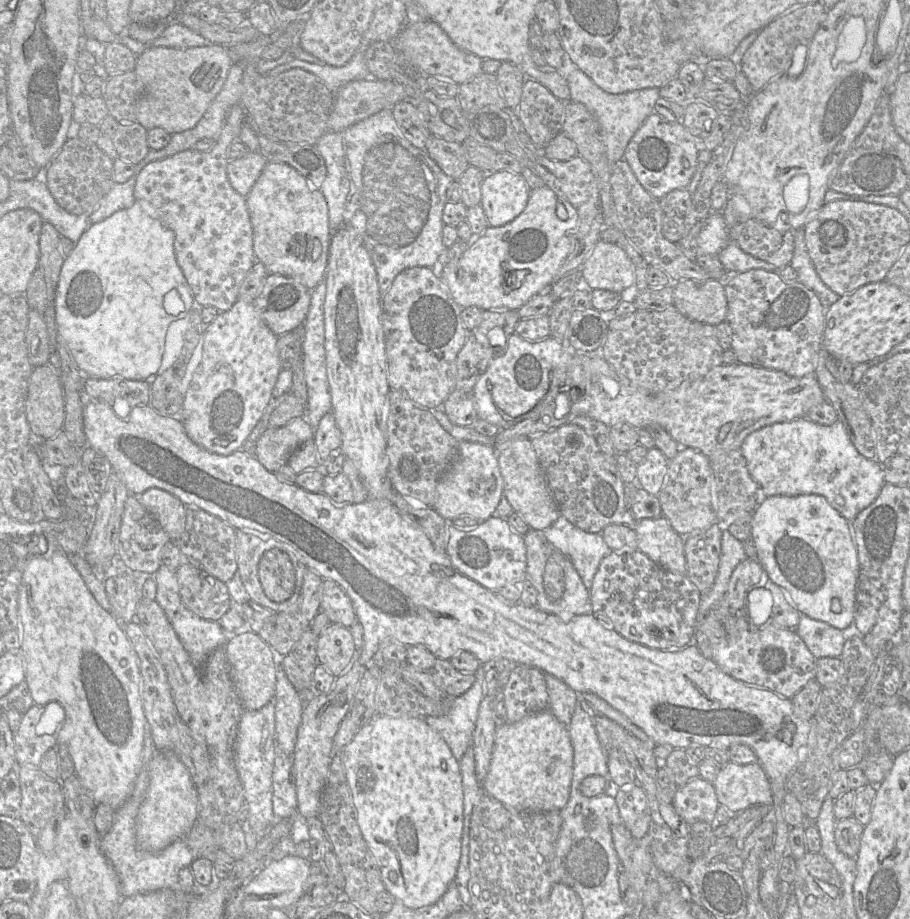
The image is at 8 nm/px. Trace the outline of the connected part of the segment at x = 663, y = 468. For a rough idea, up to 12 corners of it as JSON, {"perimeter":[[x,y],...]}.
{"perimeter":[[658,448],[648,449],[636,469],[636,483],[657,495],[668,461]]}

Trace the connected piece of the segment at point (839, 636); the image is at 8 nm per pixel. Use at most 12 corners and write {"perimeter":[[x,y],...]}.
{"perimeter":[[806,615],[795,631],[816,659],[841,656],[845,631]]}

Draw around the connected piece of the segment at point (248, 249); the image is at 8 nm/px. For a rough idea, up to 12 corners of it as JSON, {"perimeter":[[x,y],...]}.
{"perimeter":[[215,145],[148,163],[134,196],[174,233],[197,306],[229,310],[256,262],[246,198]]}

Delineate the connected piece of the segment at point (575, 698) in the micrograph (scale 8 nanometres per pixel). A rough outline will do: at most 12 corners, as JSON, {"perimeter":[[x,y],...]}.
{"perimeter":[[545,674],[549,710],[568,726],[580,695]]}

